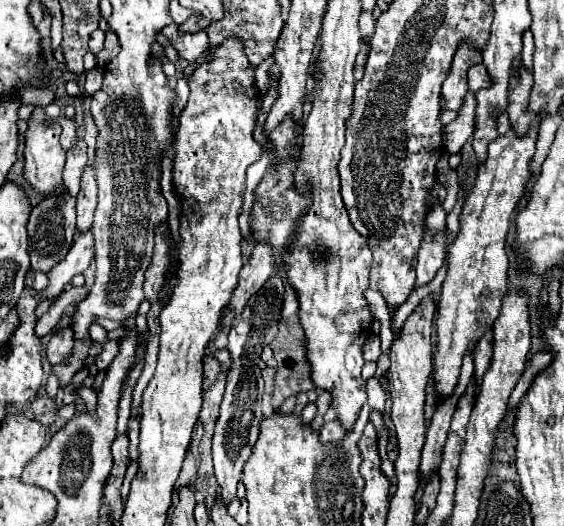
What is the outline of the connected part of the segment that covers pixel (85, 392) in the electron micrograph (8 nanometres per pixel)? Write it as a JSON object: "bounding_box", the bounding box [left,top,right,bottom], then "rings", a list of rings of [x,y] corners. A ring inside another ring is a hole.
{"bounding_box":[78,386,96,414],"rings":[[[80,386],[78,388],[78,396],[84,400],[84,404],[86,404],[86,410],[90,412],[90,414],[96,414],[96,392],[92,390],[92,388],[86,388],[86,386]]]}

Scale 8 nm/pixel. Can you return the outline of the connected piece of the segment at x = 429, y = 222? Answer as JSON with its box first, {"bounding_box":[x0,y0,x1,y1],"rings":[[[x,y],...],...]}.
{"bounding_box":[426,204,446,232],"rings":[[[436,204],[430,208],[430,212],[426,214],[426,226],[432,232],[442,232],[446,228],[446,212],[444,212],[442,204]]]}

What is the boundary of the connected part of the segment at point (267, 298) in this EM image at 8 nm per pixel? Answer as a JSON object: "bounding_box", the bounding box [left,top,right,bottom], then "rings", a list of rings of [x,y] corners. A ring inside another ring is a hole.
{"bounding_box":[212,276,284,506],"rings":[[[270,276],[264,290],[256,292],[248,300],[248,306],[240,316],[234,318],[230,328],[228,350],[232,356],[232,368],[228,370],[226,392],[220,404],[220,418],[216,420],[216,430],[212,440],[214,472],[220,486],[220,500],[226,506],[230,506],[230,502],[236,498],[236,488],[238,482],[242,480],[242,468],[250,458],[252,446],[258,438],[258,424],[262,420],[262,392],[264,392],[264,380],[260,376],[258,360],[262,348],[270,344],[272,338],[278,334],[282,298],[284,298],[284,280],[280,276]]]}

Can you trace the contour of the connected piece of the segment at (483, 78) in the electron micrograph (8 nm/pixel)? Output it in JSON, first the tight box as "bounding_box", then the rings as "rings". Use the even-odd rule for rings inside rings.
{"bounding_box":[468,64,490,92],"rings":[[[482,64],[472,66],[468,70],[468,88],[472,92],[478,92],[478,90],[482,90],[486,86],[490,86],[490,76],[486,74],[486,66],[482,66]]]}

